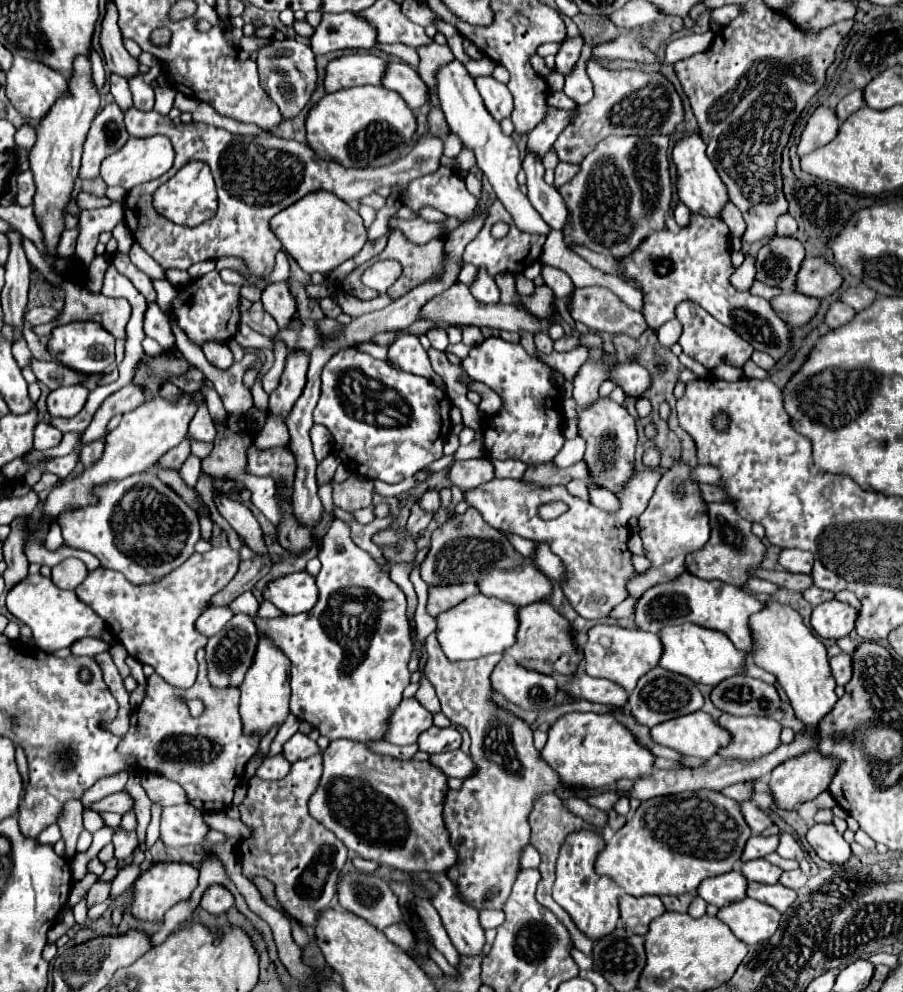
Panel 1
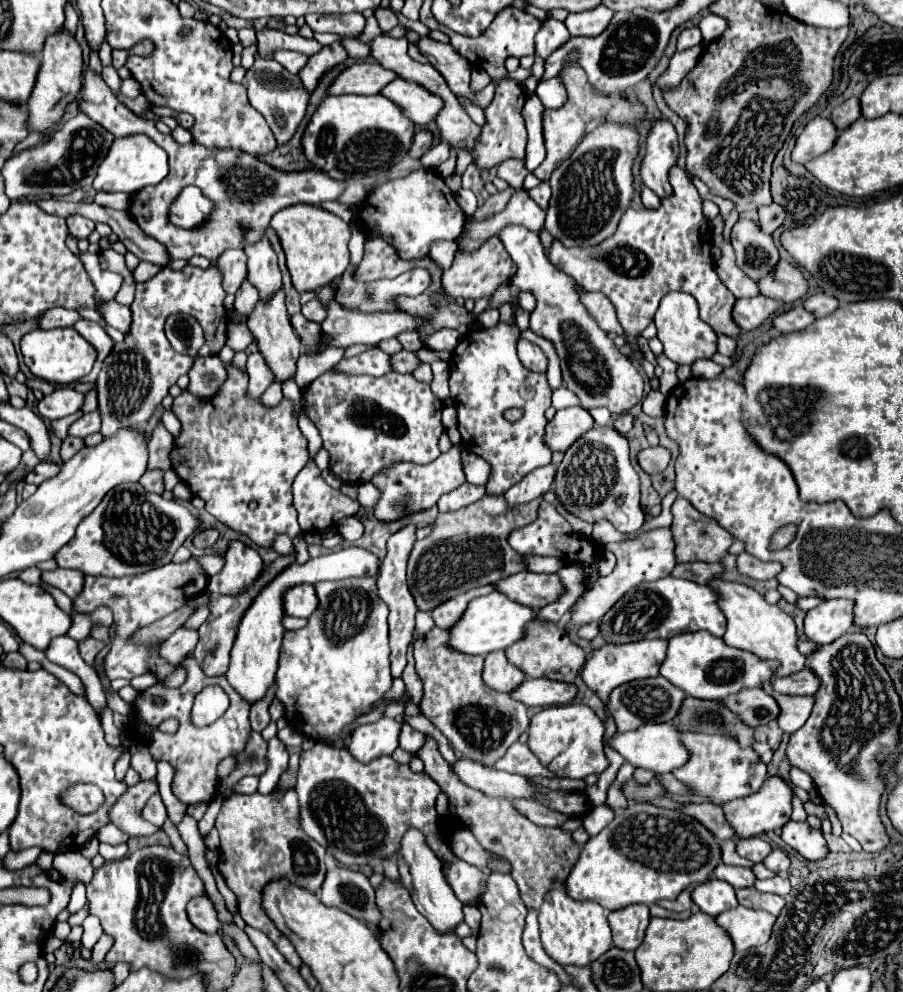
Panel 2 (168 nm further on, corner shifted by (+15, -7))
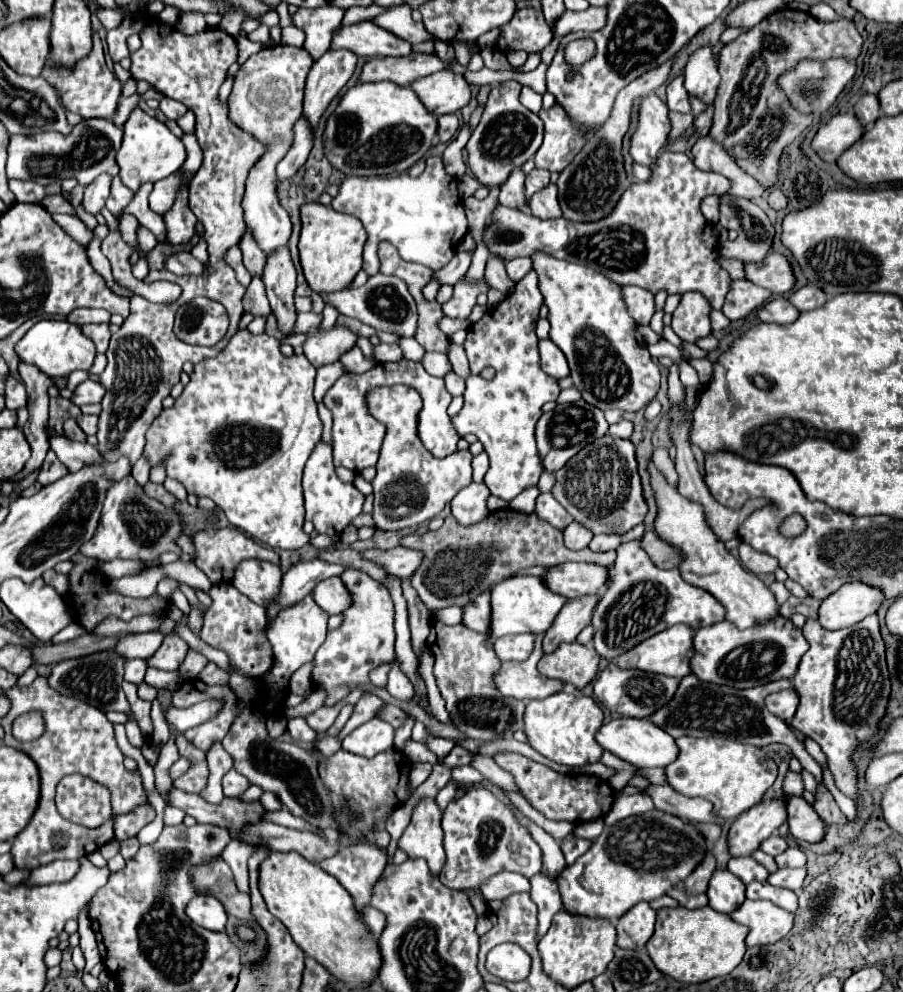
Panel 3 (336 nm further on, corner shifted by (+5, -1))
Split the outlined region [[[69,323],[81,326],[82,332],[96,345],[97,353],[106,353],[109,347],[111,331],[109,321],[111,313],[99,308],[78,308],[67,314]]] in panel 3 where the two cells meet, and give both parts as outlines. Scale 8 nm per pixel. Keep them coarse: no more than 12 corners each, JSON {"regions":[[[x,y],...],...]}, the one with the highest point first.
{"regions":[[[78,308],[65,319],[78,326],[109,323],[111,313],[99,308]],[[109,323],[81,325],[82,332],[106,353],[111,331]]]}

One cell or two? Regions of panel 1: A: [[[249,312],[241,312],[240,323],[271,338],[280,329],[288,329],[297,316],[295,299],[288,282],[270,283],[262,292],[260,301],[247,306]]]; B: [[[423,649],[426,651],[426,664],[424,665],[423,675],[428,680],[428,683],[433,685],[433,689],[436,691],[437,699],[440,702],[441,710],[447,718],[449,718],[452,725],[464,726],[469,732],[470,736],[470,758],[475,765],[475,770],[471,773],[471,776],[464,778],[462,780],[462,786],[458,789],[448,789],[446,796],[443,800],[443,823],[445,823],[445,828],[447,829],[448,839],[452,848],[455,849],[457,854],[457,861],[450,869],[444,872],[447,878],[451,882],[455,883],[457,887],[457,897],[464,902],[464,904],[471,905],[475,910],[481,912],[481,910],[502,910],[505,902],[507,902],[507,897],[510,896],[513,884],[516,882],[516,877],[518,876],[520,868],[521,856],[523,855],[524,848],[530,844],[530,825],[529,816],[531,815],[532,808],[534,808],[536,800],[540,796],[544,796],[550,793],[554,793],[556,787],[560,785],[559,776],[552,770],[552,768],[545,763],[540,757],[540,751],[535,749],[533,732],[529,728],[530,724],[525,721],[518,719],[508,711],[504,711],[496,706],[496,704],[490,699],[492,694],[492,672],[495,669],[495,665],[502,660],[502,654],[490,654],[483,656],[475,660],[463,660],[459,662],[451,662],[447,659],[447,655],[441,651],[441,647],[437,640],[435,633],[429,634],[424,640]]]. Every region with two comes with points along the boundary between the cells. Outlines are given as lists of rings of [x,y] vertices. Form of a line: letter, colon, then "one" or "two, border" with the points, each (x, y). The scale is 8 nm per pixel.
A: two, border (260, 301), (264, 310), (280, 328)
B: one

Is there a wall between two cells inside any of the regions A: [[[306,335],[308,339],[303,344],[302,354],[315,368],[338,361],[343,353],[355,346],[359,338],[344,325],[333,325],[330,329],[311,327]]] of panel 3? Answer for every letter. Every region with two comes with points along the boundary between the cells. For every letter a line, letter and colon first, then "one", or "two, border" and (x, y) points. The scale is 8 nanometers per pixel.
A: one

